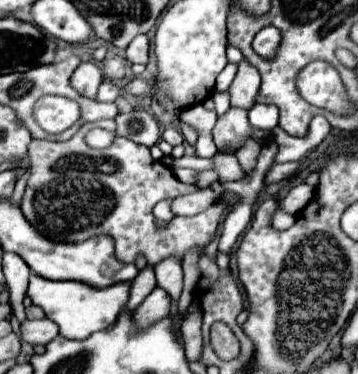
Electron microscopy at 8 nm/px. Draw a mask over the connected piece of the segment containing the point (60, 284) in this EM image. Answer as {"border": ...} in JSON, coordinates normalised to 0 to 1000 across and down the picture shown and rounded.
{"border":[[[89,730],[73,789],[89,799],[95,816],[112,816],[128,832],[128,848],[168,874],[184,906],[240,906],[257,890],[296,880],[318,864],[363,794],[363,767],[369,751],[346,751],[291,773],[268,773],[229,751],[140,751]]]}

